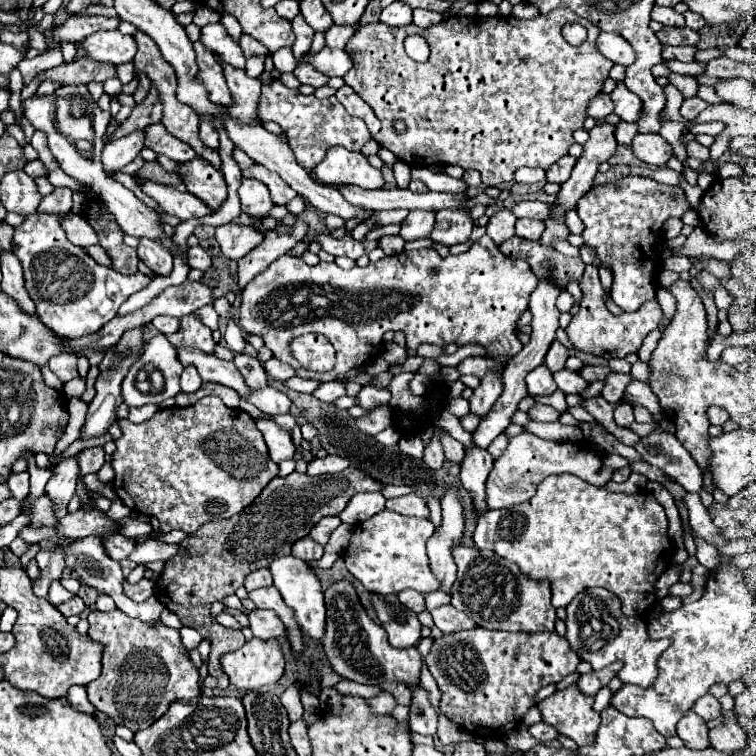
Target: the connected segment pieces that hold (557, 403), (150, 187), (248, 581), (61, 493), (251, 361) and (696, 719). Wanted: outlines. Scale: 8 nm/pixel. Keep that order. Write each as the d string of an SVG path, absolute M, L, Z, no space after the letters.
M557 390L555 394L551 394L551 396L547 396L547 398L535 398L537 402L541 402L541 404L549 404L549 406L553 406L553 408L557 408L561 414L567 410L567 402L565 402L565 396L567 394L563 394L561 390Z
M135 176L135 184L141 188L141 192L151 196L165 212L177 216L179 220L191 220L211 214L211 210L197 196L189 192L181 192L173 186L165 186L159 182L145 182L143 178L137 176Z
M259 568L255 570L253 574L249 574L245 578L245 588L247 592L255 590L255 588L263 588L263 586L271 586L273 580L271 580L271 574L269 574L269 568Z
M71 456L57 466L51 468L53 476L49 478L45 492L55 504L57 518L63 518L67 514L67 504L73 498L77 490L77 480L79 480L79 456Z
M235 354L233 362L239 368L239 372L243 374L247 386L251 386L253 390L255 388L261 390L261 386L269 386L269 376L265 374L263 364L257 358L247 356L247 354Z
M689 710L677 724L677 736L687 744L687 748L701 750L709 746L707 738L707 726L701 716L697 716L693 710Z

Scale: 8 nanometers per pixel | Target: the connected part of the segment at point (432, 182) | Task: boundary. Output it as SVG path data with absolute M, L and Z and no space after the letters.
M411 168L411 178L425 182L425 186L431 192L451 192L459 194L467 190L467 184L463 180L455 180L447 174L433 174L429 168Z

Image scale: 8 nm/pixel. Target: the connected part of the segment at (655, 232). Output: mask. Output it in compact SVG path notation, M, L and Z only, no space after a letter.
M623 176L615 182L609 184L601 184L601 186L593 186L577 204L577 214L585 224L583 230L583 238L585 244L589 248L593 248L595 256L597 256L597 264L609 268L615 276L613 276L613 292L611 298L615 300L617 306L621 306L625 312L635 312L639 310L645 302L655 300L657 288L655 288L655 280L661 272L661 254L663 254L663 236L661 236L661 226L665 220L669 218L683 218L683 214L691 210L687 196L683 192L683 188L679 186L665 186L655 182L653 178L645 178L645 176Z

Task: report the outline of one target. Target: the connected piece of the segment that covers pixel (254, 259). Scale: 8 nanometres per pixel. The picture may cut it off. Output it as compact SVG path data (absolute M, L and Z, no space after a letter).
M297 220L295 226L291 228L291 234L275 234L275 232L267 232L265 240L251 250L245 258L238 260L238 285L239 293L232 306L239 308L242 304L242 291L259 274L263 272L273 260L277 260L279 256L287 254L299 240L303 240L307 234L307 224Z

